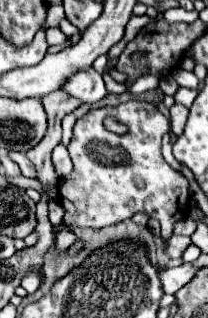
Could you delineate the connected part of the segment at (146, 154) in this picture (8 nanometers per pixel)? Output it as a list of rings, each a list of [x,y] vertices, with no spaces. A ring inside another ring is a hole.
[[[127,101],[117,107],[101,107],[89,109],[81,119],[77,119],[73,137],[67,145],[67,151],[73,161],[73,173],[67,175],[59,185],[61,205],[65,209],[63,223],[79,225],[79,227],[105,227],[127,217],[133,217],[139,211],[147,211],[153,219],[161,223],[161,239],[167,241],[173,235],[173,225],[183,219],[183,211],[189,207],[189,183],[183,175],[173,171],[163,155],[161,155],[161,139],[169,133],[169,119],[151,103],[145,101]],[[107,115],[115,115],[117,121],[129,127],[127,135],[115,135],[105,129],[103,119]]]

